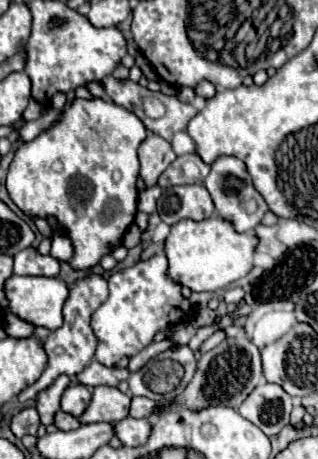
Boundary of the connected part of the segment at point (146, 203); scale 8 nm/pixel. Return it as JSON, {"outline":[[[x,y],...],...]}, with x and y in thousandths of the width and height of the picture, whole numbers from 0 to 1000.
{"outline":[[[497,403],[453,412],[453,416],[440,420],[440,429],[434,429],[434,460],[465,464],[465,468],[484,464],[484,460],[491,460],[491,438],[497,438],[503,420],[509,420],[509,412],[503,412]]]}

